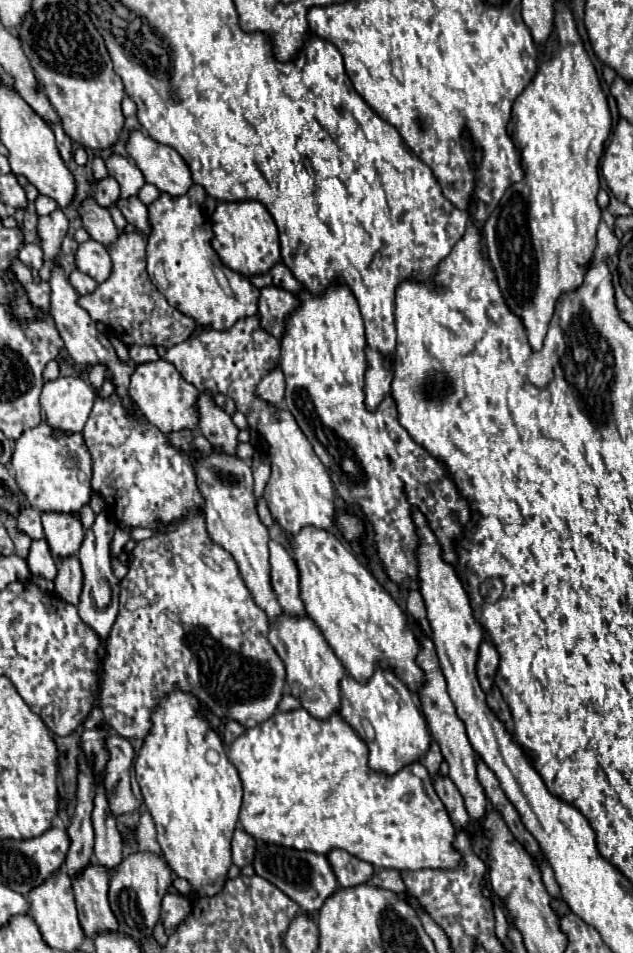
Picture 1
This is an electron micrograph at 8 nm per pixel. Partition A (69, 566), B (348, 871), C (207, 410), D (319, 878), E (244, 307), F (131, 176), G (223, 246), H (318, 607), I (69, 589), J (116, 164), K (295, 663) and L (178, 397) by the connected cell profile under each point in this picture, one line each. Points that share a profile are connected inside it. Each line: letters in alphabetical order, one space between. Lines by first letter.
A I
B
C
D
E
F J
G
H
K
L

